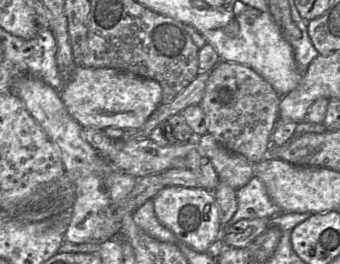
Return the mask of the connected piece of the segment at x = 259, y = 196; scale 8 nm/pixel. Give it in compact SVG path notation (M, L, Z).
M255 175L247 185L236 190L237 211L227 224L232 225L241 219L268 218L279 213L262 181Z

